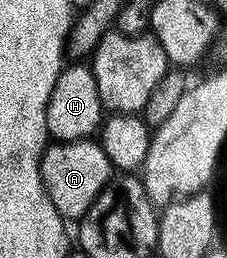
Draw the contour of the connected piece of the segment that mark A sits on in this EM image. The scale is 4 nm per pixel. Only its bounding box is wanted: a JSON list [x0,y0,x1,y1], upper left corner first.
[41,138,114,221]

